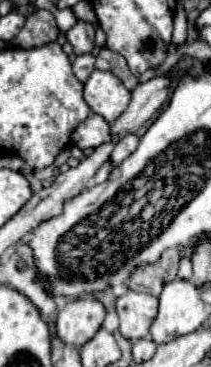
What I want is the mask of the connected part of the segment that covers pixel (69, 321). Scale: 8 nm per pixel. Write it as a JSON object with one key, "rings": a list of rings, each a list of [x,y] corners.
{"rings":[[[94,297],[70,299],[56,319],[56,337],[62,343],[82,347],[100,329],[106,311]]]}

